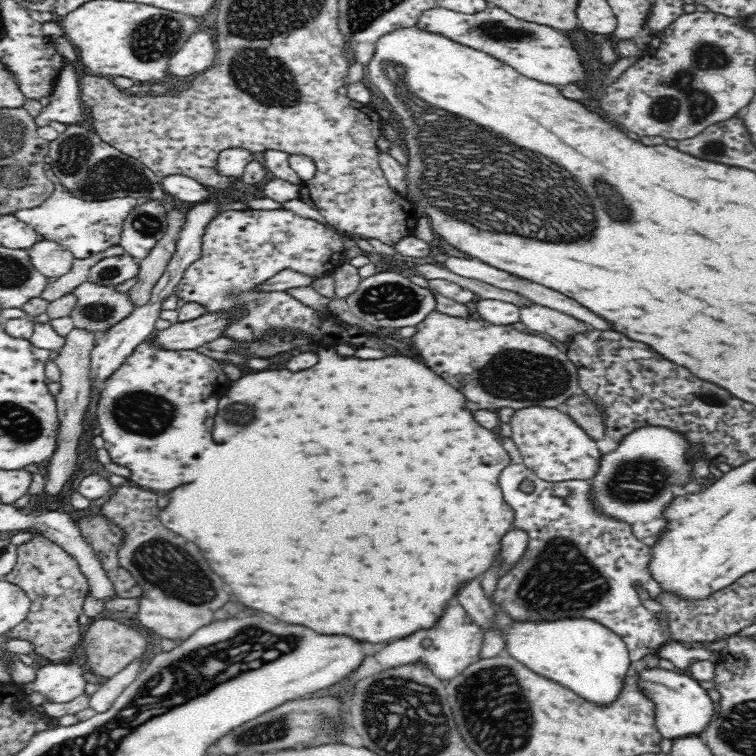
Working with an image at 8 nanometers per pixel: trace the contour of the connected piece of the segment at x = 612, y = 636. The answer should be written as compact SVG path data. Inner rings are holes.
M561 618L551 621L513 620L504 628L504 653L515 658L530 670L552 679L554 682L572 690L587 702L608 706L616 702L623 689L623 680L632 660L625 642L610 628L588 618Z

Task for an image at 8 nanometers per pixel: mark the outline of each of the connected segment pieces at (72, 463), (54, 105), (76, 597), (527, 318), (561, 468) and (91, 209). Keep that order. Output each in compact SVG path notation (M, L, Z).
M72 329L65 336L64 346L61 352L53 355L54 362L60 370L60 391L55 395L57 415L59 420L59 431L57 434L56 450L50 457L50 462L46 466L46 483L43 492L48 497L56 497L62 492L62 488L66 486L66 482L72 478L72 474L76 470L76 447L78 440L82 436L82 422L84 422L84 413L88 404L90 404L90 396L92 396L90 376L91 372L91 355L94 345L94 332Z
M66 63L61 68L60 76L53 82L50 102L35 116L37 128L49 125L50 122L62 122L66 125L85 124L89 115L82 112L78 69L74 63Z
M32 531L33 538L17 546L17 561L14 568L4 576L12 584L20 586L30 597L31 607L26 618L10 629L12 639L27 640L34 645L35 654L55 662L68 659L74 653L74 646L81 640L82 632L78 616L83 613L83 602L89 595L87 578L79 564L56 543L42 533Z
M538 303L532 306L520 306L520 318L522 318L520 322L523 322L534 334L556 338L564 344L571 341L575 334L591 330L586 322Z
M530 407L515 411L510 421L511 438L521 452L524 465L542 480L590 480L598 470L602 453L596 440L590 438L568 414L554 408Z
M49 168L45 176L53 182L55 189L52 194L36 208L17 210L15 218L28 224L46 241L53 241L66 248L74 259L92 258L94 254L104 252L108 248L118 247L121 242L123 223L130 210L142 202L148 202L146 197L122 197L110 200L82 200L75 197Z

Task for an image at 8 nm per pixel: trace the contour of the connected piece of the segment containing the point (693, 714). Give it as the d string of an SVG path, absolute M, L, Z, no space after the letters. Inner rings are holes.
M661 667L643 668L637 674L639 688L646 693L646 697L656 705L656 727L663 738L673 741L675 738L688 735L700 735L713 720L717 712L716 705L708 696L706 689L700 687L697 681L688 674L678 671L664 670Z

